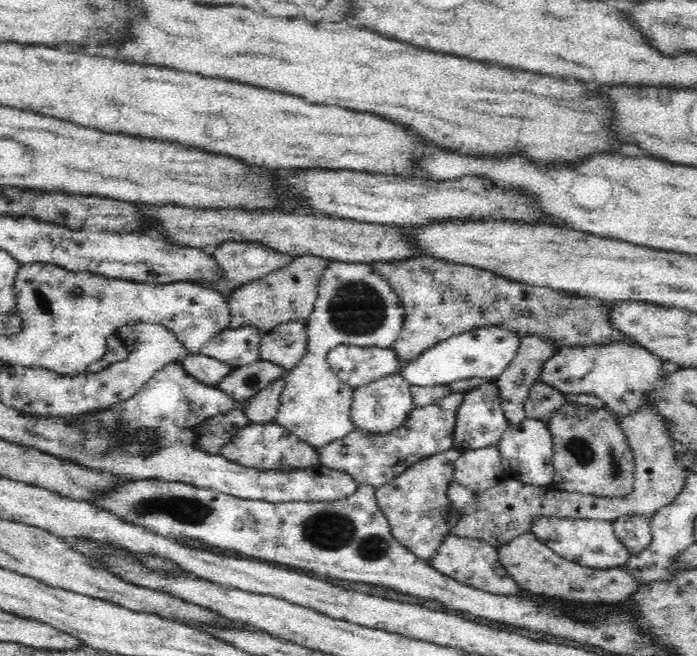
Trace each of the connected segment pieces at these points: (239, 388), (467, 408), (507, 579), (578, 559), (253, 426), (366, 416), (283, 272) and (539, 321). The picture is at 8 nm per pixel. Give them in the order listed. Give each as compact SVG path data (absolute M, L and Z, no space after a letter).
M256 361L230 371L230 374L217 384L217 387L234 400L242 402L258 394L271 382L284 378L286 372L288 370L274 362Z
M496 382L484 383L466 392L457 412L453 447L462 453L467 450L497 445L505 430L508 430L511 425L504 414L501 402L502 399Z
M444 536L437 554L430 560L429 566L436 571L458 581L462 584L492 593L520 596L521 586L508 574L500 563L500 553L495 546L488 544L480 538L466 538L458 536Z
M540 518L532 526L532 533L540 542L546 543L560 557L594 569L610 569L625 566L632 555L614 533L614 524L606 520L562 520L560 518Z
M276 422L251 423L235 434L230 442L220 448L220 455L227 458L232 464L257 469L276 469L278 466L293 466L294 468L316 467L320 465L318 450L302 441L287 428Z
M398 372L353 390L350 418L354 423L354 428L360 429L360 433L387 435L397 431L397 428L404 424L414 407L411 384Z
M297 255L291 265L274 270L260 280L238 287L226 296L231 308L230 329L254 327L264 333L290 321L311 322L317 298L318 278L322 270L331 263L330 259L312 255Z
M434 257L409 258L409 261L393 263L380 261L370 265L393 286L406 309L401 333L398 340L391 346L400 361L400 366L404 366L440 341L482 327L500 327L520 338L526 335L538 335L538 337L552 341L556 351L562 347L600 346L620 341L639 345L631 336L624 334L611 322L609 316L615 301L581 298L566 291L518 282L490 270Z

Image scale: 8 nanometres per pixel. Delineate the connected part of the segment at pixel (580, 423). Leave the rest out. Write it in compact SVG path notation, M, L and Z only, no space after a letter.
M566 402L547 423L554 441L552 489L605 498L631 494L635 482L635 456L610 410Z

